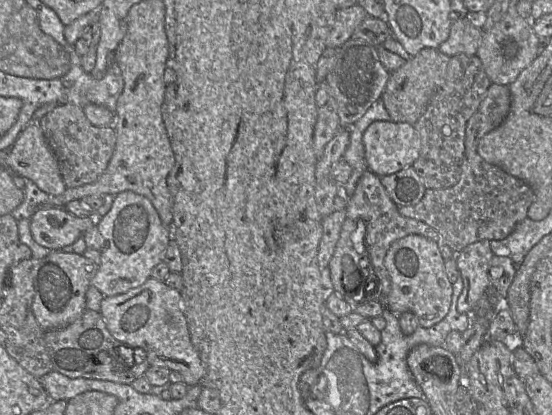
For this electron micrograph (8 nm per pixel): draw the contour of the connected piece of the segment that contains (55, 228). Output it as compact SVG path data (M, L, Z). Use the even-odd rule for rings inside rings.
M43 205L35 211L30 221L31 235L36 243L53 251L72 245L96 226L96 214L78 217L63 207Z

